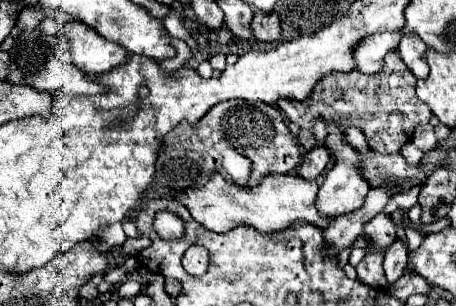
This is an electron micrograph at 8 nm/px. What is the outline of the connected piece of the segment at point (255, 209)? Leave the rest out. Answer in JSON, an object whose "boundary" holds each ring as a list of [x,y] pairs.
{"boundary":[[[214,174],[210,182],[196,186],[194,190],[170,190],[170,196],[184,204],[192,218],[212,232],[228,232],[238,224],[252,224],[262,234],[282,232],[292,226],[294,220],[304,220],[320,230],[324,230],[330,220],[322,218],[314,206],[314,198],[318,192],[316,182],[308,182],[296,174],[268,174],[260,180],[258,186],[240,186],[236,182],[224,180],[220,174]]]}

